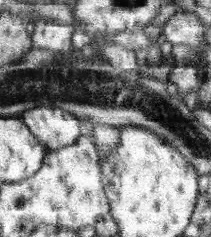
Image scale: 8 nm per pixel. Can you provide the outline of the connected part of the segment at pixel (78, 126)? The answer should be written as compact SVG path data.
M41 106L27 110L21 117L47 150L73 145L85 135L81 120L64 109Z

